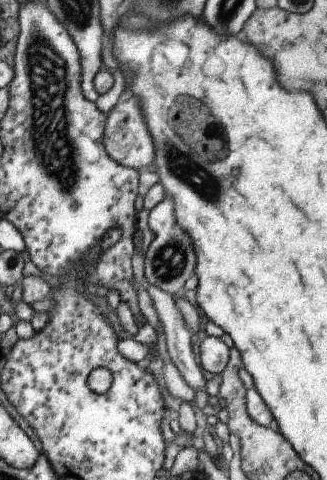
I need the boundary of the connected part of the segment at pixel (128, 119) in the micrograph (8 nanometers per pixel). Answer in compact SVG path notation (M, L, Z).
M136 96L120 98L117 104L107 112L106 130L104 130L104 146L108 156L114 162L120 162L122 166L134 169L146 169L154 162L156 146L152 140L152 134L148 132L148 126L144 122L144 114L140 110L140 102Z

